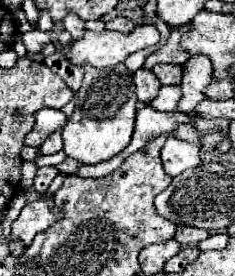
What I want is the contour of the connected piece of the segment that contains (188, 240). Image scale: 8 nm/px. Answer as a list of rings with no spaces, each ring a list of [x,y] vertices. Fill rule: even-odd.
[[[182,226],[176,230],[176,240],[182,246],[196,246],[200,240],[206,240],[210,234],[206,230],[198,230],[198,228],[190,228],[190,226]]]

